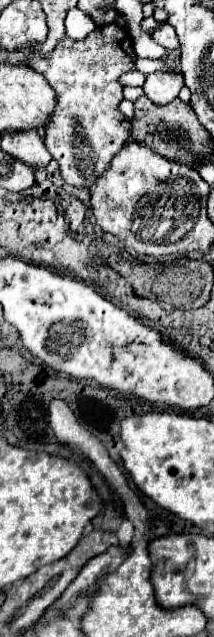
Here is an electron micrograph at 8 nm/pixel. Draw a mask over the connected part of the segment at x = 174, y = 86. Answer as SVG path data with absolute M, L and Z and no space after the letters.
M151 73L151 75L147 75L143 91L155 105L167 105L179 95L183 85L185 85L183 75Z

